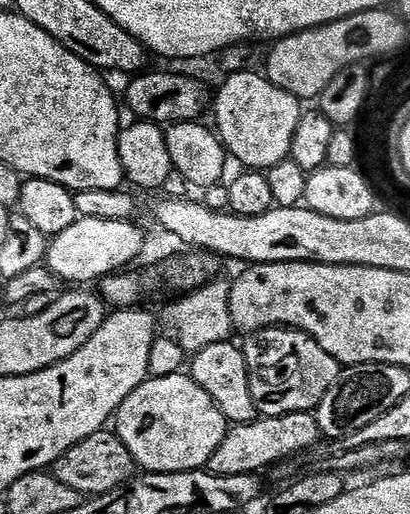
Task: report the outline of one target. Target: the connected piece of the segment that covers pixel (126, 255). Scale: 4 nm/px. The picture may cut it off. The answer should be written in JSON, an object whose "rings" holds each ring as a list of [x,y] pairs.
{"rings":[[[100,217],[79,218],[64,233],[50,239],[50,248],[46,251],[45,266],[58,276],[66,285],[94,285],[99,281],[121,272],[131,266],[130,262],[137,257],[145,245],[146,239],[137,227],[137,222],[129,219],[100,221]]]}

